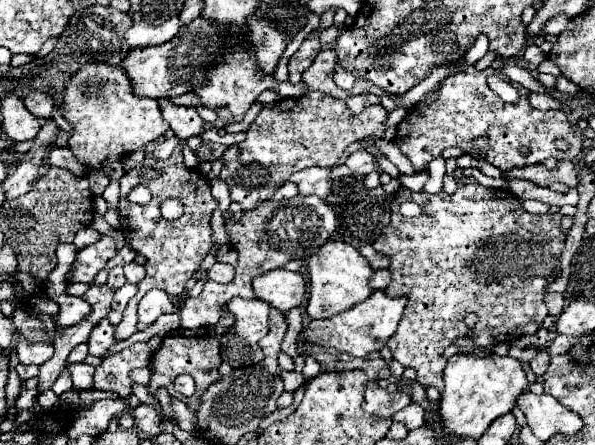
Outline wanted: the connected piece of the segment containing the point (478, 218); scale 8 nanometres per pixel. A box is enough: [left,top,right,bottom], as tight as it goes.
[373,178,565,390]

